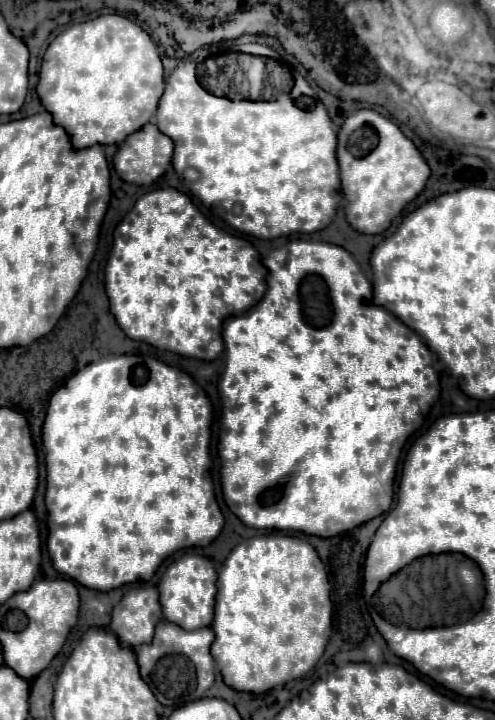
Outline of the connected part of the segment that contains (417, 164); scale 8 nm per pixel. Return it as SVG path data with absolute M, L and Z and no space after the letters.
M352 113L346 121L344 121L344 129L340 127L338 131L338 149L336 149L336 157L338 157L338 165L340 165L340 181L342 181L342 195L346 199L346 221L350 223L350 227L358 233L364 235L378 235L382 231L386 231L390 227L390 223L394 221L394 201L396 201L396 215L424 189L426 179L430 175L430 169L426 165L426 161L422 159L420 151L414 147L414 143L410 139L406 139L400 131L400 127L396 123L392 123L390 119L374 113L374 123L364 123L360 125L360 121L352 121L356 119L356 113Z

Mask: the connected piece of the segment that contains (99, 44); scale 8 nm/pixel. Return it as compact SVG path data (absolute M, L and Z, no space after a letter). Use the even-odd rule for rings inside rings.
M102 15L102 17L96 17L92 21L86 21L82 25L72 25L68 27L66 31L62 31L46 49L44 57L42 57L42 65L40 65L40 81L36 85L36 93L38 93L38 99L40 103L44 105L44 109L52 115L54 123L64 127L64 131L68 133L70 141L72 141L72 147L78 151L78 149L86 149L86 147L92 147L94 143L98 145L118 145L122 143L130 133L142 129L142 125L146 125L150 121L150 117L154 117L156 113L156 107L158 107L158 99L164 91L164 75L162 75L162 61L160 61L160 51L156 47L156 43L150 39L148 33L144 33L136 23L120 17L120 15Z

